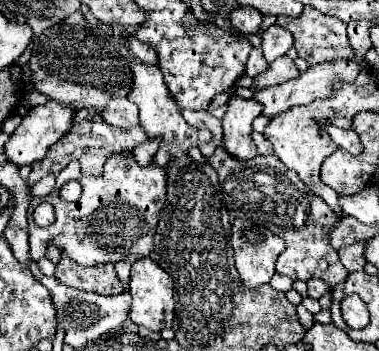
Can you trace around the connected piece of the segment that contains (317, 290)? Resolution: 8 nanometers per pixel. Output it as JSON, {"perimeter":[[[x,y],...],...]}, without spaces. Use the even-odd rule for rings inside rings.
{"perimeter":[[[308,280],[308,296],[320,298],[320,296],[324,296],[328,292],[330,292],[330,288],[322,280]]]}

